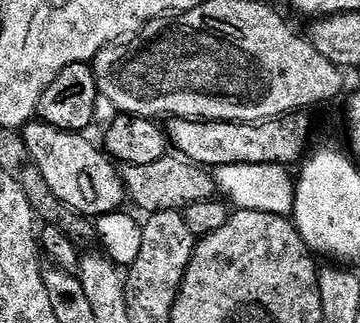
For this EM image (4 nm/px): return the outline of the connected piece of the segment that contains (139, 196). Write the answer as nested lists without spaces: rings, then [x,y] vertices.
[[[174,154],[164,155],[156,162],[148,162],[148,166],[125,165],[120,177],[129,203],[131,200],[142,214],[177,212],[187,205],[212,200],[216,196],[213,175],[205,167],[189,163]]]

